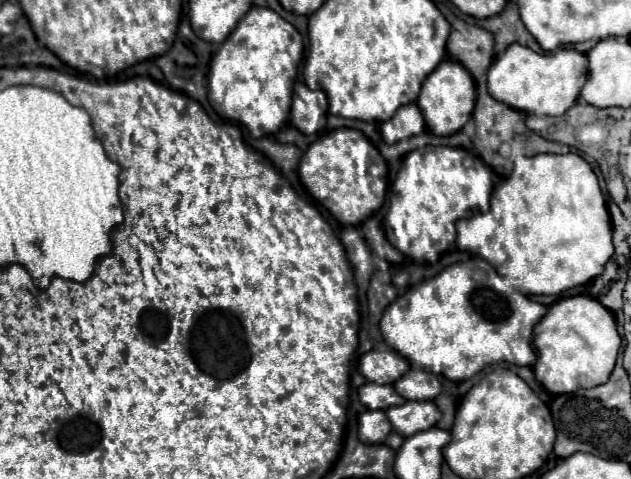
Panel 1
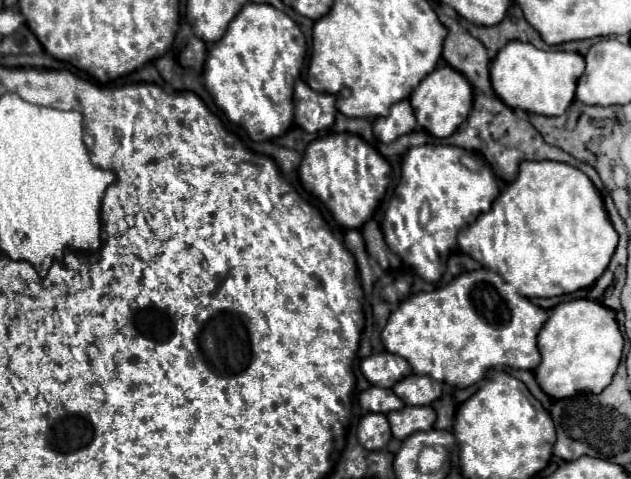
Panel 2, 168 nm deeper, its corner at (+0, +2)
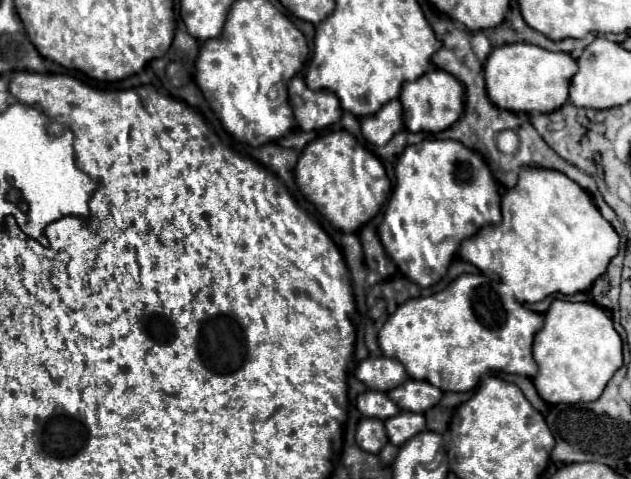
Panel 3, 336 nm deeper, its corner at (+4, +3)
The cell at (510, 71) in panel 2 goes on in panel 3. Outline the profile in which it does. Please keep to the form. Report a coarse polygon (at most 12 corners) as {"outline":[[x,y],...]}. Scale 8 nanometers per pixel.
{"outline":[[503,44],[485,62],[501,110],[547,114],[565,104],[577,62]]}

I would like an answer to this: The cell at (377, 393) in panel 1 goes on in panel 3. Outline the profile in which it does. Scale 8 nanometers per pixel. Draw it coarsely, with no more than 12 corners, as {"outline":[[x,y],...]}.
{"outline":[[375,390],[359,394],[363,416],[387,420],[399,408],[387,394]]}

